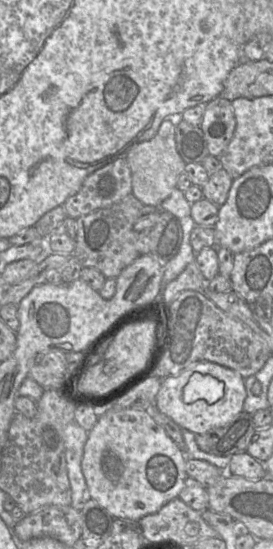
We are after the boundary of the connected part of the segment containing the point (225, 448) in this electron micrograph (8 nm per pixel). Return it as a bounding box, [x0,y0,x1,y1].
[195,411,255,456]

